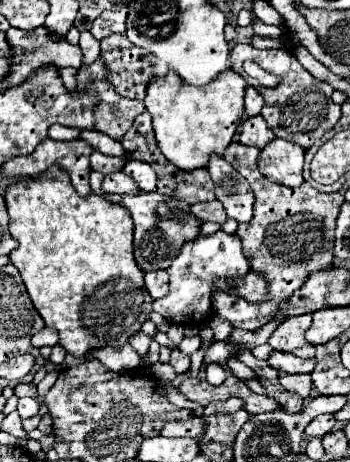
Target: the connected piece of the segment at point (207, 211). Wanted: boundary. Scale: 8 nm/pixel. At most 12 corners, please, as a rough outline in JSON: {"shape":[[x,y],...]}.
{"shape":[[218,200],[192,206],[202,222],[224,224],[228,220]]}

